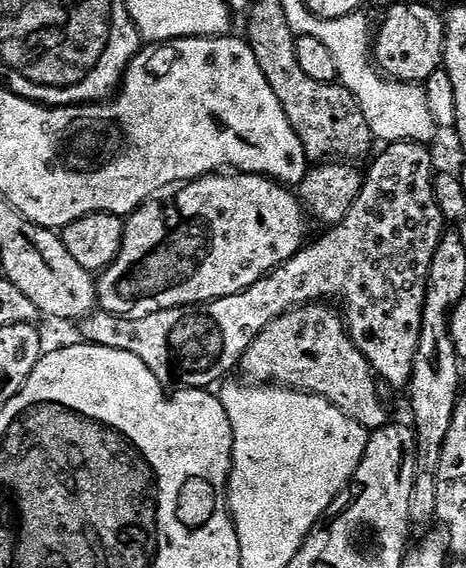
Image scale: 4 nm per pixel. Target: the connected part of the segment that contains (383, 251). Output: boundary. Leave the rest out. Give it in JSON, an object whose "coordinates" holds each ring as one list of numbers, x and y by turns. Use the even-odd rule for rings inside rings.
{"coordinates":[[418,142,389,143,384,149,386,151,371,164,370,171,365,171,360,192,341,224,329,227,319,242,311,241,303,246,296,256,252,284,252,288,236,296,224,296,197,306,173,306,170,310,161,310,143,318,120,318,98,308,81,319,81,341,91,346,132,352,132,356,148,364,152,376,167,388,210,388,213,382,221,383,227,377,225,374,241,363,252,340,256,340,274,318,288,313,295,306,322,304,338,297,342,301,341,309,350,339,370,361,375,375,390,386,409,387,416,348,420,344,428,272,444,233,442,209,434,191,436,169,430,149,429,145]]}

